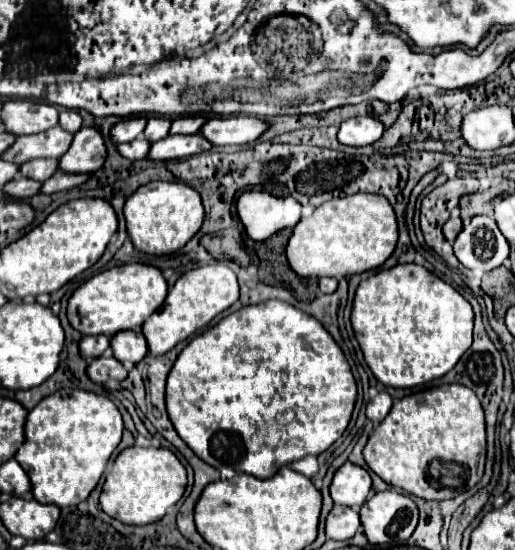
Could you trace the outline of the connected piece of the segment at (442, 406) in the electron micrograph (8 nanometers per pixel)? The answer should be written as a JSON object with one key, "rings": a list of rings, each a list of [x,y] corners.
{"rings":[[[460,384],[420,390],[396,402],[364,448],[366,464],[390,486],[424,500],[448,500],[470,490],[484,474],[484,410],[476,394]]]}

